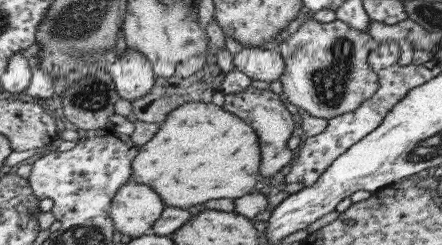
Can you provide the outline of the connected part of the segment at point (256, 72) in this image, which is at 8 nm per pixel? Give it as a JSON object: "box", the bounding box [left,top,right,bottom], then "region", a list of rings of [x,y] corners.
{"box":[232,47,284,83],"region":[[[244,47],[232,55],[232,64],[251,79],[272,83],[278,81],[284,71],[284,60],[276,49]]]}

